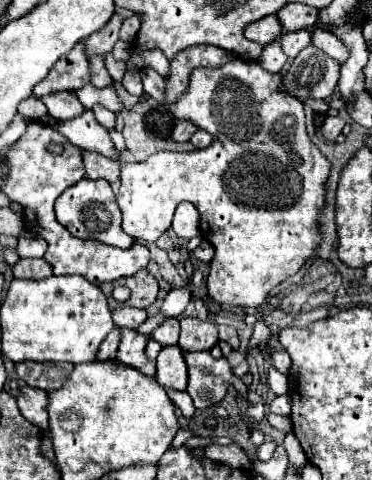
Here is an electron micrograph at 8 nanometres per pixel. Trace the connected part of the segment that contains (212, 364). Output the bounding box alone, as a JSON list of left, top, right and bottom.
[184,353,247,411]

